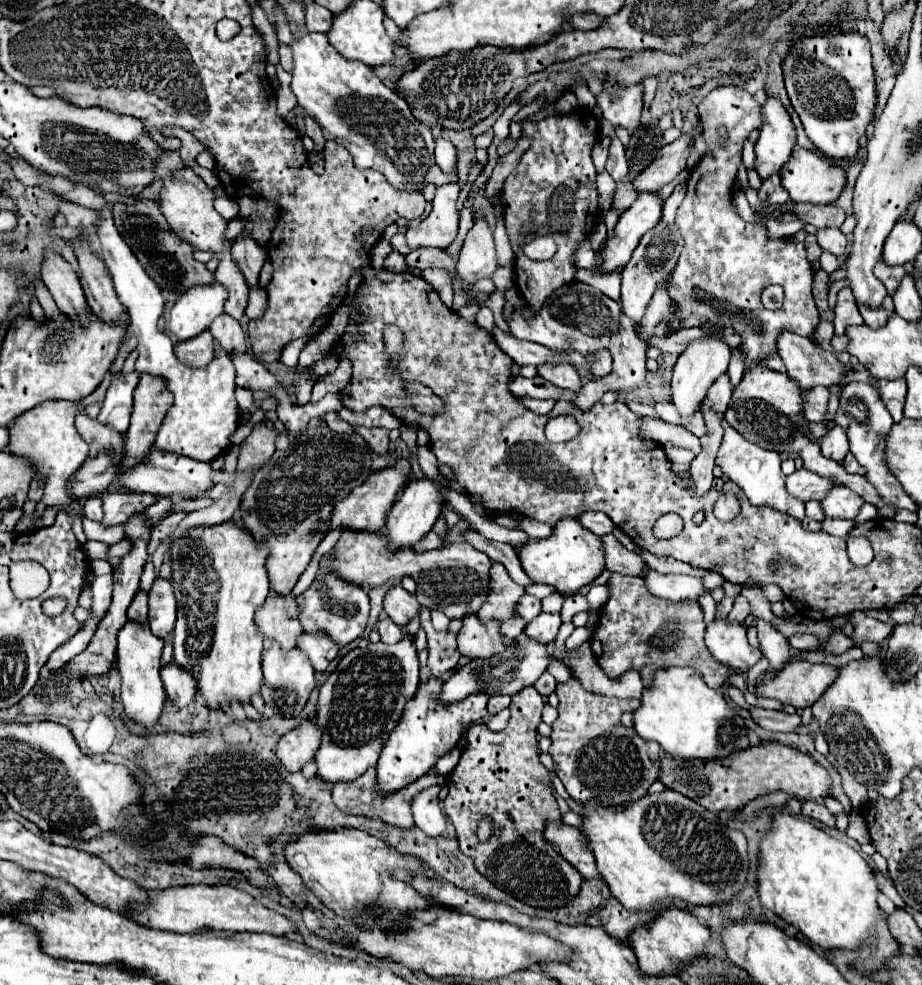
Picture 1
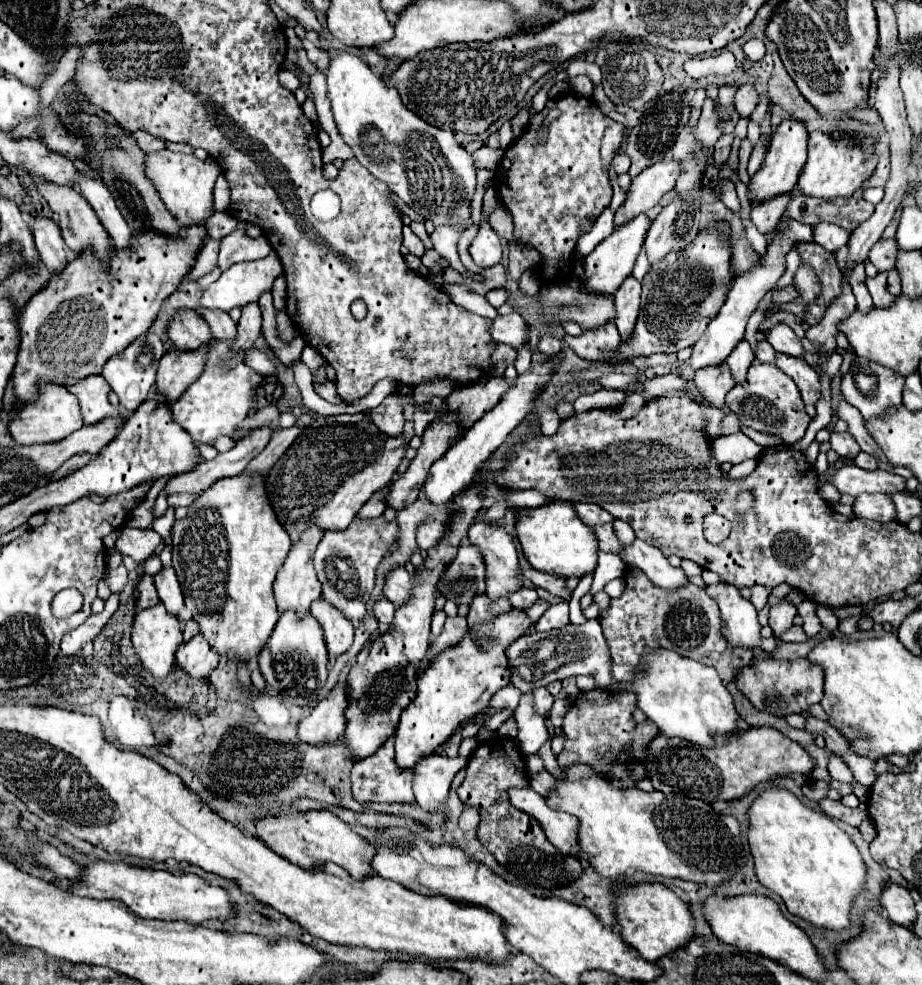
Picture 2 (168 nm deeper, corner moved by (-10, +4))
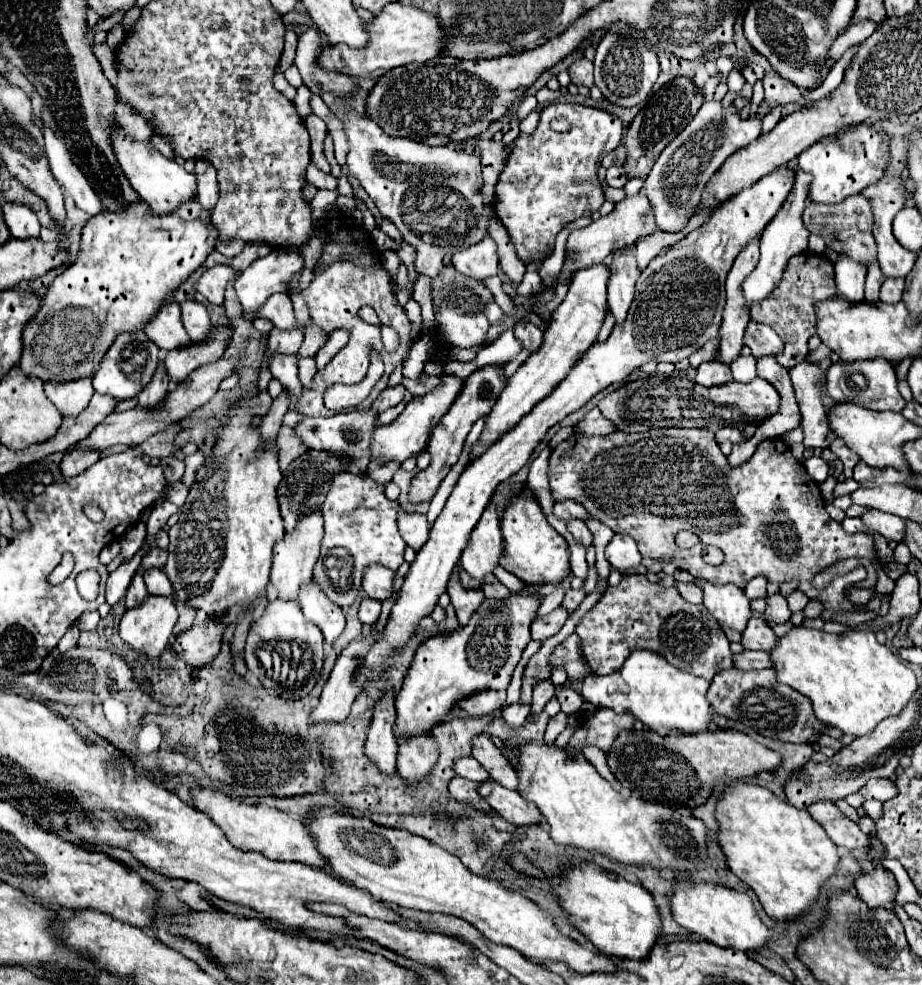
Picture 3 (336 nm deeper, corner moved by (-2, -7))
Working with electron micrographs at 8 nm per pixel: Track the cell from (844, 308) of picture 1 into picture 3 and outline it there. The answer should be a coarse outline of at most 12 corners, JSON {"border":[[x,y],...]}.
{"border":[[847,255],[835,263],[837,291],[863,301],[867,267]]}

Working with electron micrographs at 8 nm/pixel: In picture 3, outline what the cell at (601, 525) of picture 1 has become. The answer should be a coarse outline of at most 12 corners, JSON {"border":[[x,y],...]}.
{"border":[[557,501],[559,519],[585,519],[587,511],[575,501]]}

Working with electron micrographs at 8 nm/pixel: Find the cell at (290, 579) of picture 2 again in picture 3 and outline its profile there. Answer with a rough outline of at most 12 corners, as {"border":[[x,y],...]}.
{"border":[[321,509],[301,515],[275,545],[271,585],[295,601],[313,577]]}

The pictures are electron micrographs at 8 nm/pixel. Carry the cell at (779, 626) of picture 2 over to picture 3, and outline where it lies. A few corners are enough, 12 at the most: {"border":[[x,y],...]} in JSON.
{"border":[[767,595],[765,615],[773,623],[791,619],[787,597]]}

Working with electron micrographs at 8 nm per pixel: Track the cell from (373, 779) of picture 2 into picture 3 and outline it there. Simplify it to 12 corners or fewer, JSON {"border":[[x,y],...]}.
{"border":[[395,691],[375,703],[365,753],[395,773]]}

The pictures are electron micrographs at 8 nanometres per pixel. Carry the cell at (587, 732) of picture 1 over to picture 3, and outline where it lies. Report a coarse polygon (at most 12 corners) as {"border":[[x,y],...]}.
{"border":[[599,709],[583,719],[567,749],[609,751],[619,731],[633,729],[631,713]]}

